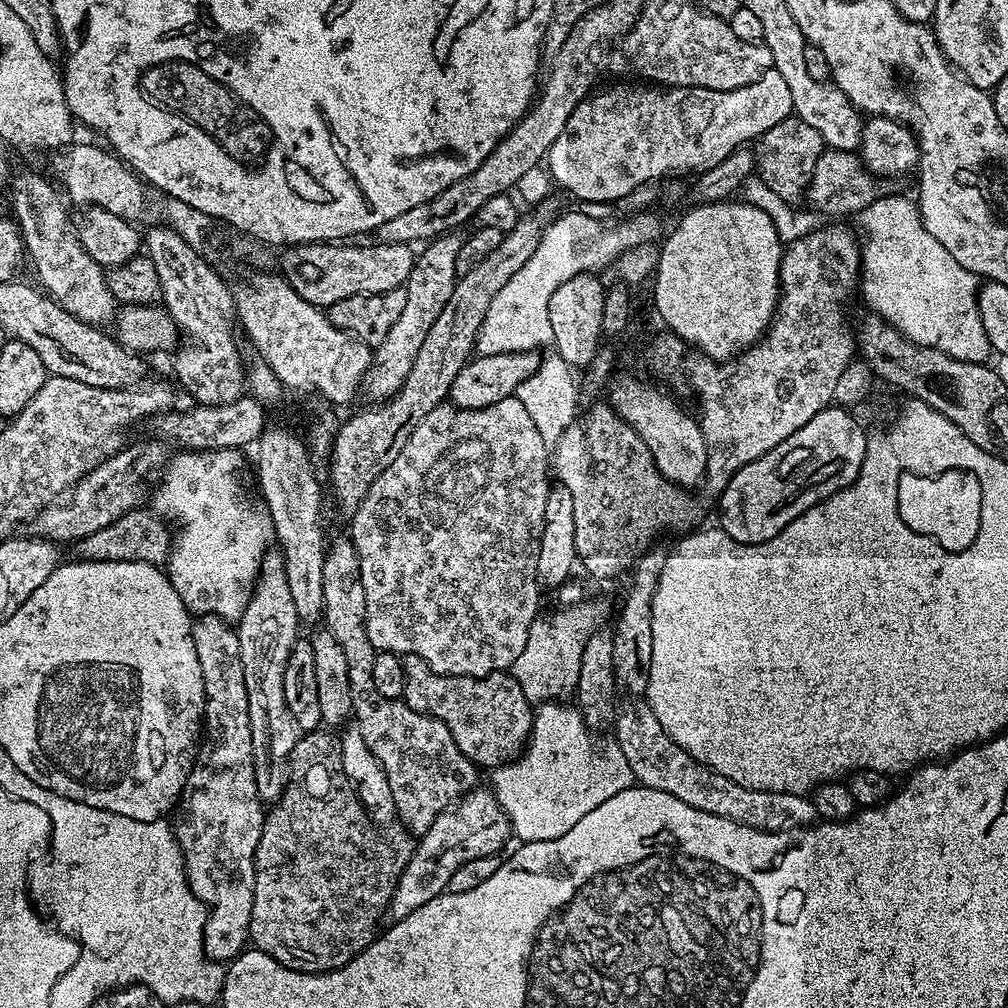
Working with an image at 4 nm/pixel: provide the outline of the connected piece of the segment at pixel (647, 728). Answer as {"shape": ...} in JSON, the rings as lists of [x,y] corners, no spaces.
{"shape":[[[628,702],[619,705],[614,716],[616,736],[614,743],[620,747],[626,762],[630,762],[632,780],[641,788],[662,790],[662,794],[674,794],[686,806],[694,806],[694,810],[706,810],[706,814],[718,814],[718,818],[730,818],[730,822],[738,822],[742,826],[750,826],[763,832],[783,832],[786,828],[784,820],[792,826],[808,826],[817,819],[811,799],[798,793],[774,793],[770,790],[750,790],[746,786],[738,786],[738,782],[730,782],[726,774],[718,774],[710,770],[702,762],[698,762],[678,742],[674,742],[664,732],[654,718],[654,710],[646,702]]]}

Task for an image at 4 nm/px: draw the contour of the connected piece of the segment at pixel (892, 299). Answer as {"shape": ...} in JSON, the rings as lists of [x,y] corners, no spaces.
{"shape":[[[881,194],[878,199],[866,206],[859,213],[858,221],[868,235],[862,244],[860,262],[859,291],[864,292],[864,300],[873,313],[892,324],[906,338],[910,338],[921,348],[937,348],[959,360],[985,363],[992,352],[990,342],[986,338],[986,330],[982,330],[982,318],[978,310],[978,277],[975,272],[958,266],[958,261],[926,230],[920,217],[920,205],[908,196],[888,196]]]}

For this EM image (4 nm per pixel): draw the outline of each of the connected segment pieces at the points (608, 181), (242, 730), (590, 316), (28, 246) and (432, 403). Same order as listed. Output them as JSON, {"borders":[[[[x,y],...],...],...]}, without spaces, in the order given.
{"borders":[[[[774,67],[750,86],[729,92],[705,88],[665,91],[660,86],[632,83],[636,84],[616,84],[589,94],[550,146],[546,171],[551,183],[577,196],[577,201],[620,202],[634,186],[651,180],[708,171],[739,146],[759,140],[770,126],[793,115],[790,89]]],[[[196,616],[192,621],[192,637],[194,650],[198,650],[198,666],[202,666],[204,683],[202,739],[198,745],[196,762],[174,809],[176,820],[173,819],[171,825],[184,855],[184,873],[190,890],[208,909],[208,921],[204,927],[204,954],[209,960],[231,962],[245,951],[250,940],[248,927],[254,910],[256,851],[258,838],[264,829],[266,808],[258,794],[258,782],[254,774],[250,706],[246,698],[246,674],[242,670],[242,650],[236,628],[217,616]]],[[[583,272],[570,278],[570,282],[562,282],[562,286],[550,294],[548,313],[552,344],[561,356],[557,357],[572,370],[584,370],[602,345],[601,326],[606,284],[600,278],[599,275]]],[[[20,172],[11,177],[13,219],[20,228],[25,253],[32,260],[39,285],[45,293],[63,306],[68,313],[88,324],[102,326],[113,319],[117,303],[110,294],[107,275],[100,264],[90,258],[77,238],[71,213],[62,204],[51,182],[32,172]]],[[[521,215],[514,230],[504,233],[500,245],[457,279],[454,294],[450,294],[450,302],[446,302],[442,314],[438,314],[434,326],[430,326],[430,334],[426,334],[426,339],[418,350],[418,358],[414,358],[414,366],[406,374],[406,380],[402,382],[399,390],[386,400],[369,403],[367,405],[369,408],[354,413],[345,424],[343,421],[337,427],[332,454],[326,467],[328,467],[328,480],[332,483],[332,496],[345,508],[345,513],[355,512],[362,498],[366,498],[370,486],[374,486],[378,474],[382,474],[382,470],[386,470],[386,466],[390,466],[390,462],[394,462],[394,458],[402,454],[402,446],[406,446],[406,438],[414,434],[414,426],[418,426],[418,422],[422,422],[422,418],[426,418],[430,410],[434,410],[449,399],[454,378],[458,378],[458,370],[462,370],[462,366],[467,364],[473,355],[476,334],[484,321],[486,310],[490,308],[490,302],[494,300],[494,294],[498,294],[498,290],[502,290],[502,286],[506,286],[506,282],[530,260],[530,254],[538,248],[541,231],[542,221],[540,222],[538,217]]]]}

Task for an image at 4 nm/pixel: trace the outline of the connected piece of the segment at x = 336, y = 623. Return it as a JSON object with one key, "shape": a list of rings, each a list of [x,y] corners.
{"shape":[[[347,535],[327,545],[322,562],[322,598],[323,627],[338,638],[338,646],[346,654],[355,725],[382,770],[386,770],[386,782],[390,782],[390,794],[394,794],[399,823],[413,834],[422,834],[461,796],[477,787],[476,764],[458,750],[458,742],[454,742],[441,720],[414,711],[403,699],[382,698],[374,690],[372,671],[377,651],[370,642],[370,634],[366,634],[366,590],[362,590],[360,559]]]}

